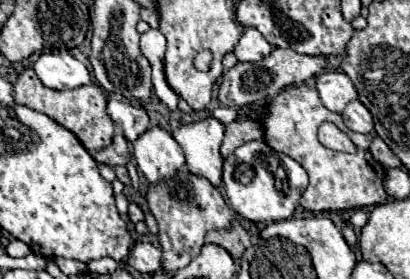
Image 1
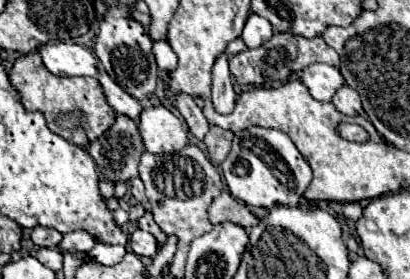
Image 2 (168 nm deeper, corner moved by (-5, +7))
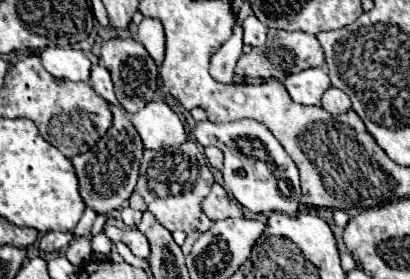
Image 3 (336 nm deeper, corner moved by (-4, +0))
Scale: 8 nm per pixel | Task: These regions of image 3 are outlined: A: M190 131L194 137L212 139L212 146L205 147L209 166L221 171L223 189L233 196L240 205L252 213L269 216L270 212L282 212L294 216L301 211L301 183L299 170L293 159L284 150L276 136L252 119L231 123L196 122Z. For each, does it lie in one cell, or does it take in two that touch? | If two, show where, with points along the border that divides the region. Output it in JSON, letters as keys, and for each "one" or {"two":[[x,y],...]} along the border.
{"A":{"two":[[212,146],[215,145],[222,153],[221,170]]}}

